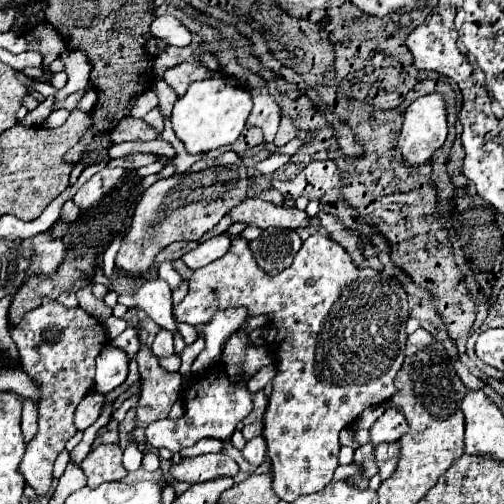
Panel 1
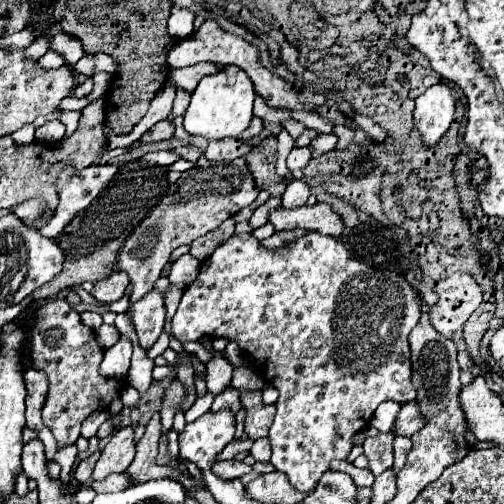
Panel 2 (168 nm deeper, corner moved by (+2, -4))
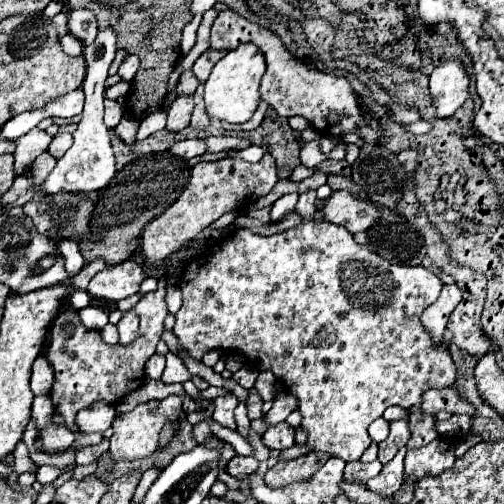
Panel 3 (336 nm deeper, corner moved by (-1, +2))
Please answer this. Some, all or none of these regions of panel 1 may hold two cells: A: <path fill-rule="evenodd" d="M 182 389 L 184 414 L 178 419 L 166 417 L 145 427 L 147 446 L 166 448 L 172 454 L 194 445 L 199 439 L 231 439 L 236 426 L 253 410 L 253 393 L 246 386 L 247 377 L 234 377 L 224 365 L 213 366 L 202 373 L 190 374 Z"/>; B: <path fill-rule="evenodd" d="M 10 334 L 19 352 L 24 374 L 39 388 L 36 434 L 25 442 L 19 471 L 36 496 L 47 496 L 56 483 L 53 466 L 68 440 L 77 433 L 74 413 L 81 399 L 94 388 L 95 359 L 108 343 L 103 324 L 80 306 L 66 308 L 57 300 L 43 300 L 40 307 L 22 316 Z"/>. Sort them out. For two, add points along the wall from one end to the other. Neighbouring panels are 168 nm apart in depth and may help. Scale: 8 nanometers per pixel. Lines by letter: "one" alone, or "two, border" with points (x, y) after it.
A: one
B: one

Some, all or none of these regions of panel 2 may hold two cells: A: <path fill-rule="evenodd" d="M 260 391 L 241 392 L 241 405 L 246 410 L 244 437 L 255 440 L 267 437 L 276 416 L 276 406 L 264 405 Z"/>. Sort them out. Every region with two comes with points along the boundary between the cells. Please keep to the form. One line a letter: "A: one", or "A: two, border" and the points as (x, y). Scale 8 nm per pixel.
A: one

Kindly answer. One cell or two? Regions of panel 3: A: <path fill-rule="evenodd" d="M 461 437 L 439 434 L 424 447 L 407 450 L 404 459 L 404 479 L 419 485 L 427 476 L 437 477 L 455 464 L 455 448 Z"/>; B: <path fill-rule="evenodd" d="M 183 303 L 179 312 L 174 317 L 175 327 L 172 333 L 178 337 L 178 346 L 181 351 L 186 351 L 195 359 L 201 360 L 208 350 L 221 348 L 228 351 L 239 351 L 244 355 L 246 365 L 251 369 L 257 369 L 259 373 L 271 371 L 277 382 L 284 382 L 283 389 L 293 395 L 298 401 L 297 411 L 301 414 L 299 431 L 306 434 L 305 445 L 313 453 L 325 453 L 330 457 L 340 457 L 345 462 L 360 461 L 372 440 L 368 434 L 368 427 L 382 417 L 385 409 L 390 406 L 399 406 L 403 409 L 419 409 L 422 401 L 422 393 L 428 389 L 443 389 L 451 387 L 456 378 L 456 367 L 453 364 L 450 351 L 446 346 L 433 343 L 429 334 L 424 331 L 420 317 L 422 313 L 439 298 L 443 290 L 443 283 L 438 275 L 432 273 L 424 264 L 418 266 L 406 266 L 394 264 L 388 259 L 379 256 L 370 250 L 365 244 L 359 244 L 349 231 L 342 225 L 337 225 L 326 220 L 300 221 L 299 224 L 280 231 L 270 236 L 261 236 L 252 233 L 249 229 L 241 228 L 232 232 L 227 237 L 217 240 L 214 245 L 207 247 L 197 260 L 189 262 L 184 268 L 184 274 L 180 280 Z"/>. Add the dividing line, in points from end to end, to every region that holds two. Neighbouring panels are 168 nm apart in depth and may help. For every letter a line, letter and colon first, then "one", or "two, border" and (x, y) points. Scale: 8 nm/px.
A: one
B: one

